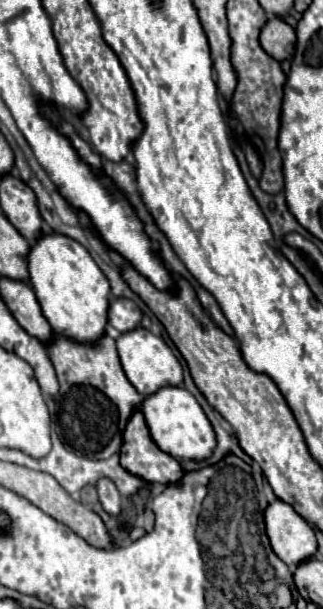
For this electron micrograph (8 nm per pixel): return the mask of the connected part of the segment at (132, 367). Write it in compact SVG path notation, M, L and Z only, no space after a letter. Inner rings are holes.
M138 327L134 331L124 333L116 341L116 345L118 345L118 355L120 355L126 377L142 395L152 395L160 387L166 387L166 385L182 385L182 381L184 381L182 365L176 359L176 355L172 353L172 349L164 343L162 337L156 337L150 331Z

